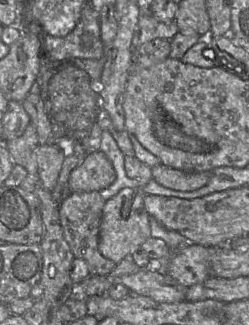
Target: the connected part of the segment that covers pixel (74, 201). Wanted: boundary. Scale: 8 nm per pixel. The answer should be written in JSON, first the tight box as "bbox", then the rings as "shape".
{"bbox":[59,191,116,276],"shape":[[[98,191],[71,192],[59,204],[60,223],[64,239],[68,243],[75,258],[81,258],[88,264],[91,275],[108,276],[116,267],[116,263],[105,258],[99,251],[99,233],[105,200]]]}

